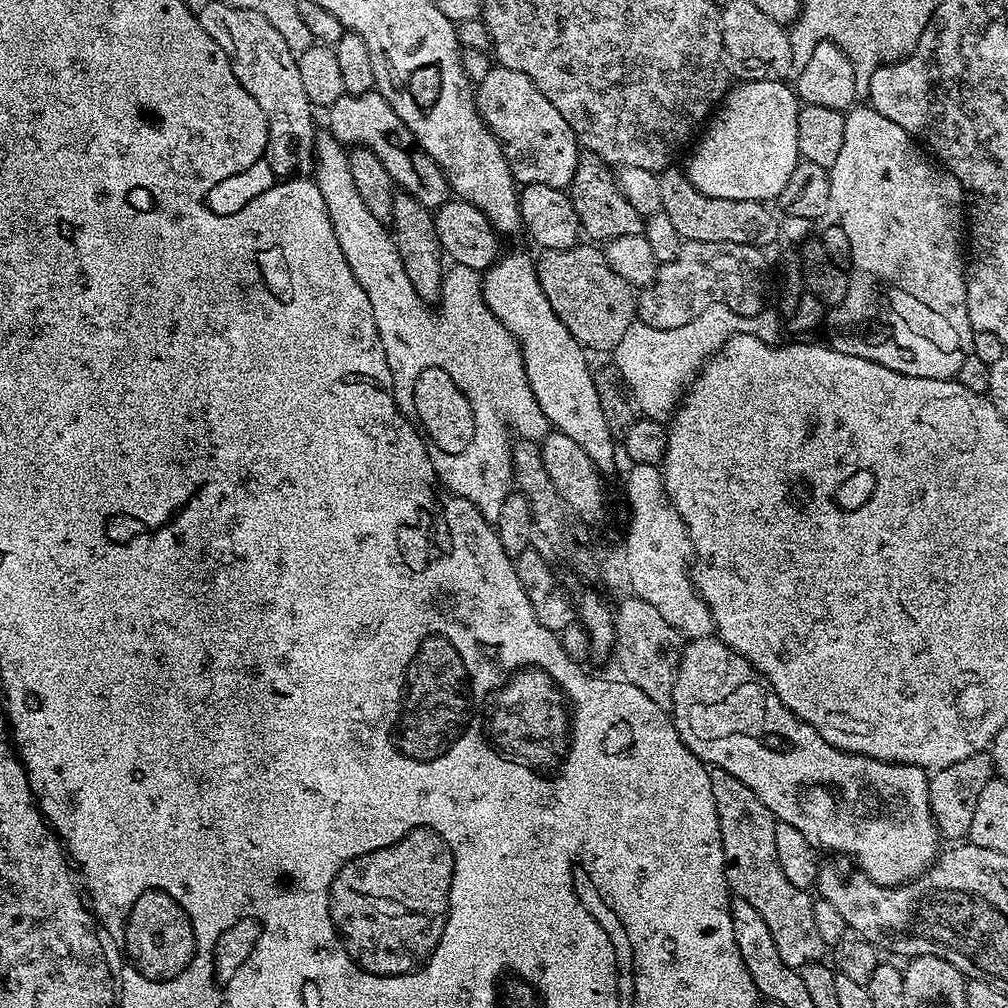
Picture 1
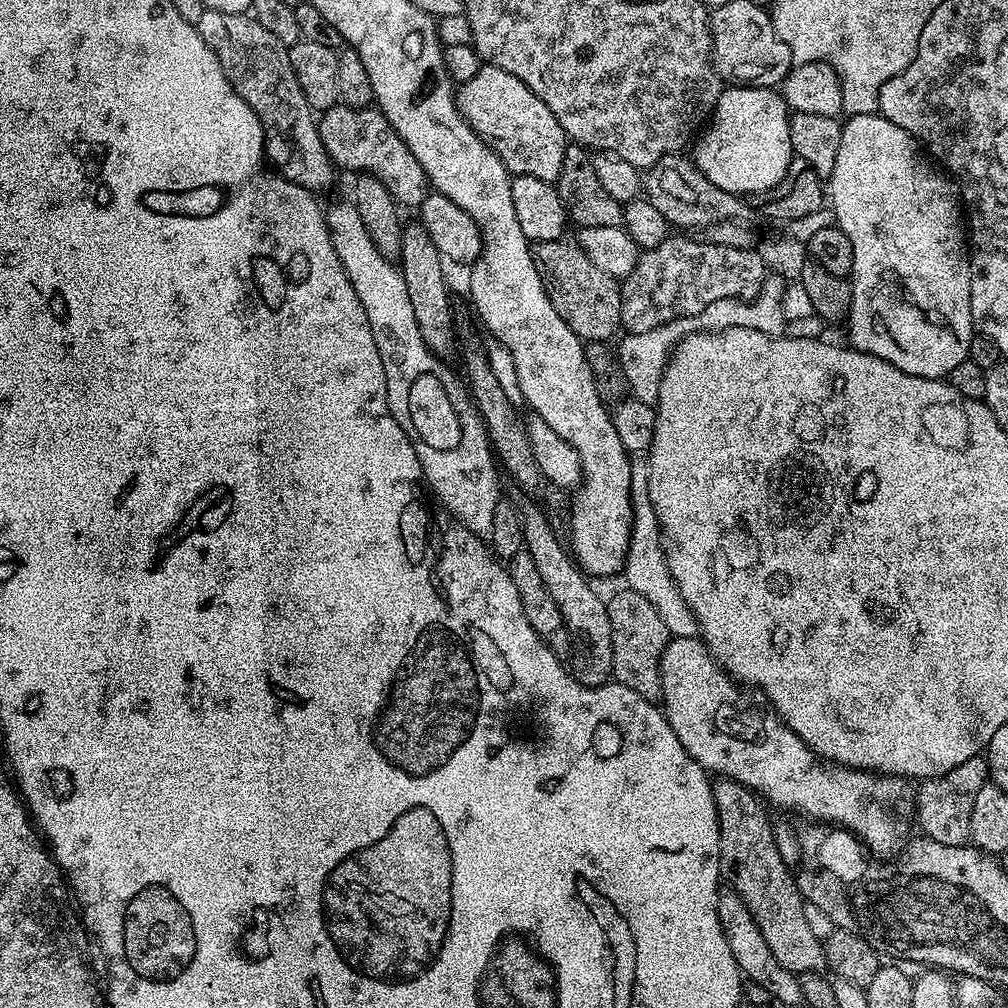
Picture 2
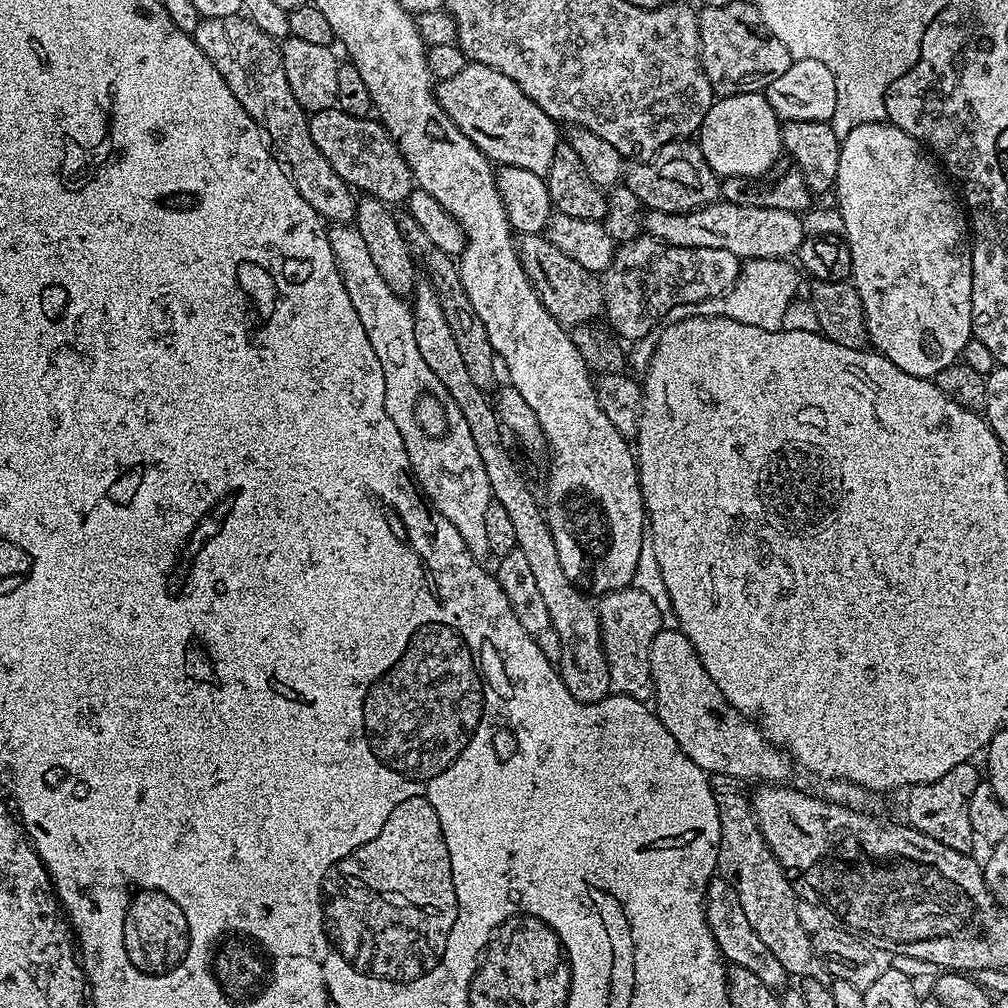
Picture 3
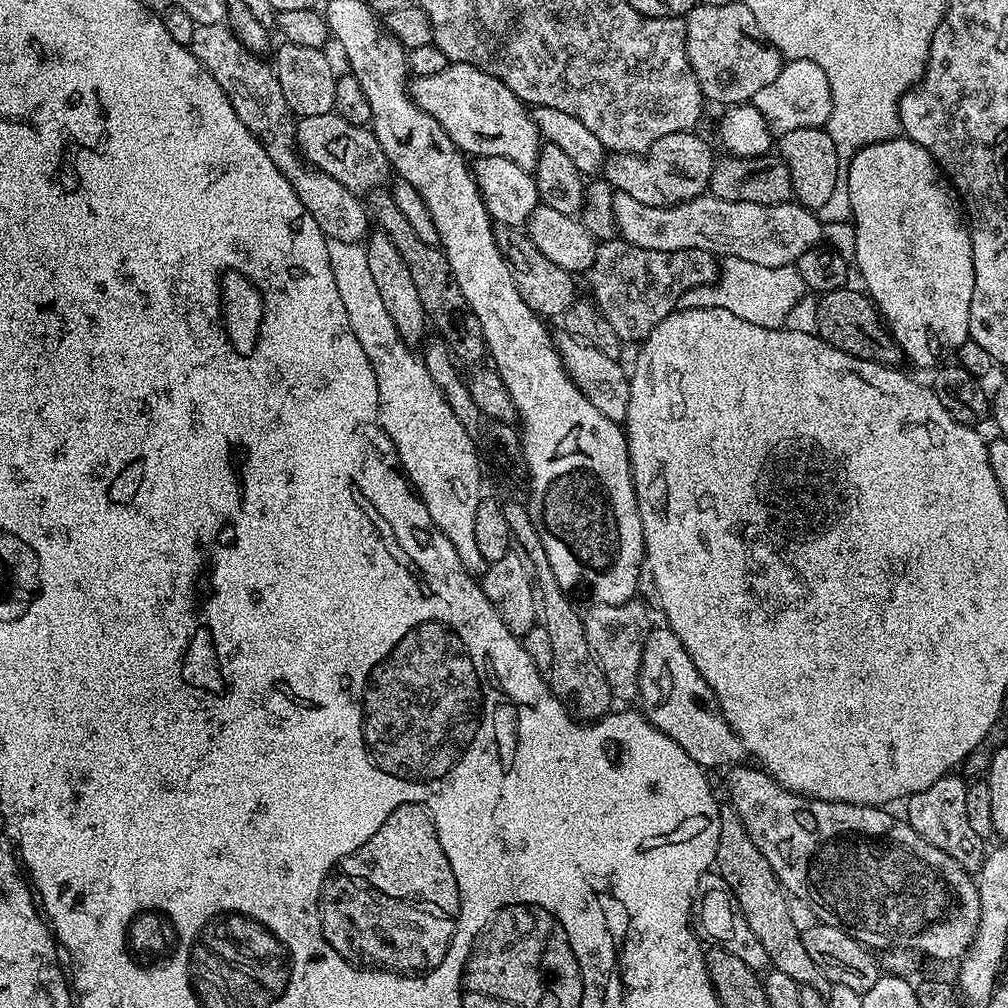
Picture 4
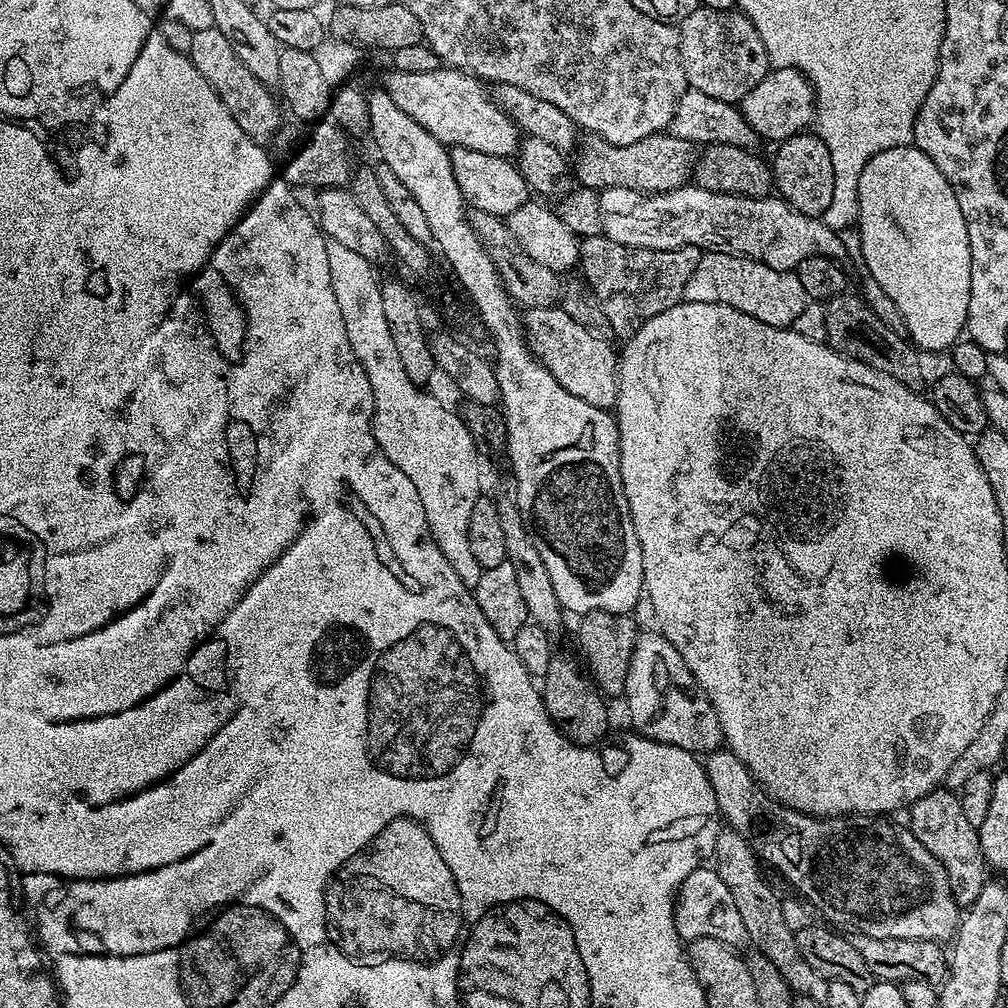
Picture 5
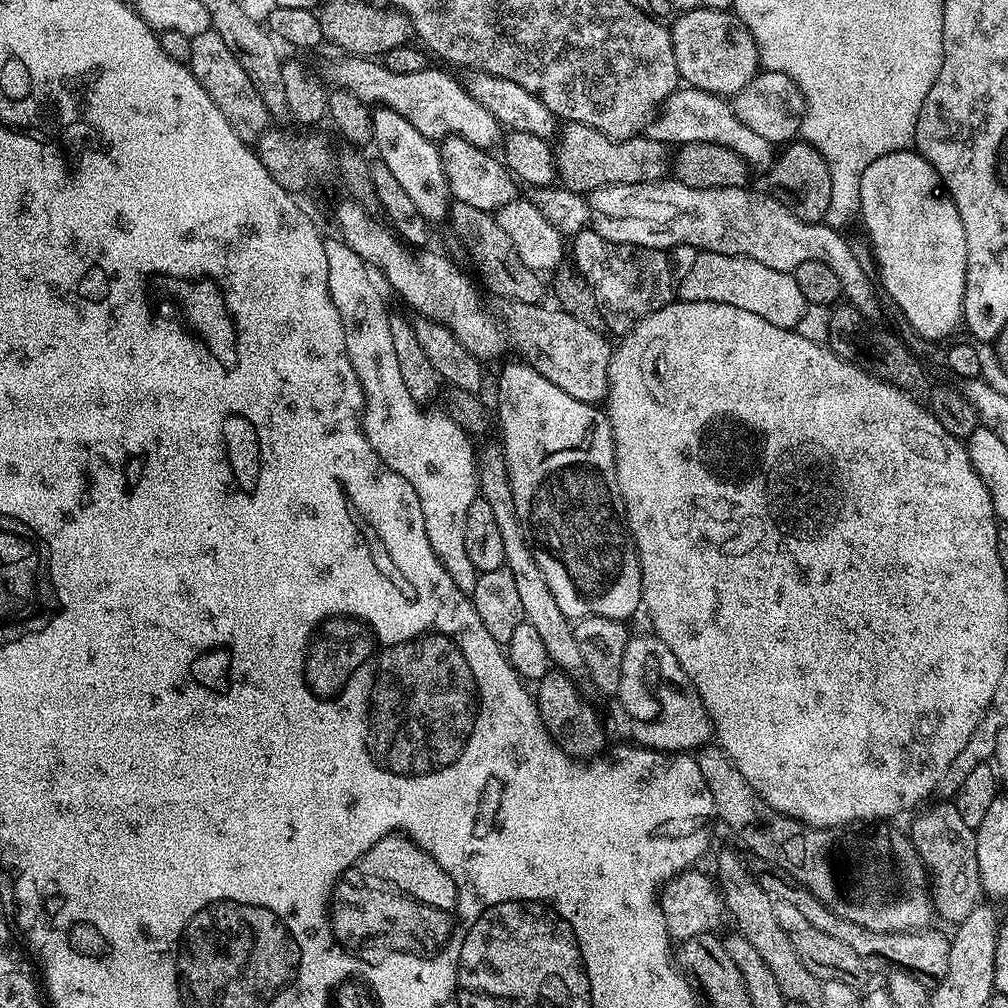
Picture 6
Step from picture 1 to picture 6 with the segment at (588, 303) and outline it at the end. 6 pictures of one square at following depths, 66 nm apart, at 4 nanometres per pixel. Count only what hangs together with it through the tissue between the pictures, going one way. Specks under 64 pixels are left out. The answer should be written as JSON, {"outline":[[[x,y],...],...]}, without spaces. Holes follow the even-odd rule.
{"outline":[[[453,203],[450,208],[450,221],[452,220],[452,228],[456,231],[458,239],[464,243],[466,251],[472,255],[472,260],[476,263],[476,268],[480,271],[479,283],[485,289],[489,288],[496,296],[505,296],[505,301],[515,302],[518,304],[538,304],[545,299],[544,288],[546,292],[546,284],[542,281],[541,273],[530,270],[530,266],[526,266],[526,262],[522,262],[522,258],[518,258],[518,250],[514,250],[514,244],[510,242],[510,238],[506,238],[502,226],[498,226],[495,215],[478,210],[474,206],[466,206],[465,204]]]}

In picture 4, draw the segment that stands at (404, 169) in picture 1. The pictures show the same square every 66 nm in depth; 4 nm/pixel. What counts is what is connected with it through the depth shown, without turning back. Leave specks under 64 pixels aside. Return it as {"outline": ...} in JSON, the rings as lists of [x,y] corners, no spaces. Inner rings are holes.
{"outline":[[[334,110],[299,117],[296,122],[296,146],[311,167],[330,174],[330,178],[342,182],[342,186],[351,192],[366,194],[389,183],[390,165],[371,127],[354,126],[354,122],[346,122],[346,118]]]}

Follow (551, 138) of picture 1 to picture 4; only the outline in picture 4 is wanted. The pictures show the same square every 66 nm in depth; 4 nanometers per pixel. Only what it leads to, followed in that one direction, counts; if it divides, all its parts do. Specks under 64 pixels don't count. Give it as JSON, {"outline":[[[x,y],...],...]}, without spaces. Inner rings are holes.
{"outline":[[[449,63],[448,68],[438,74],[415,77],[411,81],[410,91],[413,102],[426,114],[430,114],[430,118],[434,118],[438,122],[438,126],[442,126],[442,130],[446,130],[446,134],[450,134],[456,147],[469,157],[510,158],[514,162],[518,162],[518,166],[529,170],[535,169],[542,137],[538,126],[532,120],[531,111],[501,80],[486,74],[486,70],[478,70],[478,66],[469,64]]]}

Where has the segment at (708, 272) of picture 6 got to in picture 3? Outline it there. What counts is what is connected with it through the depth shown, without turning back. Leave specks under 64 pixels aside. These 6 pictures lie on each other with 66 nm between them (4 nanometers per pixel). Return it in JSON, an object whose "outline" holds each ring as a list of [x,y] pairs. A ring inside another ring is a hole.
{"outline":[[[774,258],[743,261],[740,265],[740,277],[736,279],[734,286],[722,296],[695,304],[695,315],[729,316],[731,320],[746,322],[746,326],[758,326],[771,332],[781,331],[786,308],[797,299],[799,292],[796,291],[800,288],[801,273],[795,263],[788,263],[792,262]]]}

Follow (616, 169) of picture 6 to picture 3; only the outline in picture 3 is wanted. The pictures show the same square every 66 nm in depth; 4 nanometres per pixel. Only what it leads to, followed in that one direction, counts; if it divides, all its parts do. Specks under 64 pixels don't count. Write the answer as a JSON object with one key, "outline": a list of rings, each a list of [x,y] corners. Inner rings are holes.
{"outline":[[[687,139],[672,140],[662,150],[658,150],[650,160],[636,162],[625,171],[623,183],[635,194],[645,209],[653,212],[692,212],[695,208],[704,208],[708,204],[715,204],[722,196],[722,180],[715,170],[706,162],[699,143],[689,142]]]}

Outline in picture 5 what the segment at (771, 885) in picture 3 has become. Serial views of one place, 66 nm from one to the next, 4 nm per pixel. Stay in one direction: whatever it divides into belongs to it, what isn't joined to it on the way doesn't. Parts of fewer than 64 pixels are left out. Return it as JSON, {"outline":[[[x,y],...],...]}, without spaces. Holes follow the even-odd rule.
{"outline":[[[724,826],[720,829],[716,839],[714,867],[722,882],[730,886],[730,895],[738,906],[738,914],[742,914],[742,922],[746,925],[746,934],[752,944],[751,947],[757,952],[766,954],[766,958],[770,958],[770,962],[778,966],[782,978],[786,978],[796,996],[812,998],[814,1002],[823,1006],[826,1002],[829,979],[818,970],[814,970],[802,956],[802,950],[796,941],[796,933],[790,930],[790,926],[786,926],[786,921],[782,918],[781,897],[776,896],[775,890],[764,881],[765,869],[756,851],[748,845],[746,838],[742,838],[742,834],[738,834],[733,828]]]}

